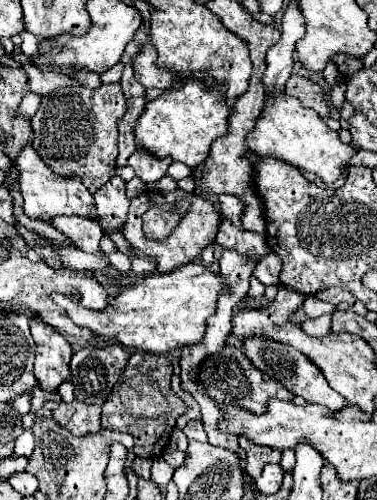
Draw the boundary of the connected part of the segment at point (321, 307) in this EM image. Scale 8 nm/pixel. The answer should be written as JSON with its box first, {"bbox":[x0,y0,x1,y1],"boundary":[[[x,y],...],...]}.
{"bbox":[302,299,336,319],"boundary":[[[306,299],[304,301],[304,305],[302,305],[302,309],[304,309],[304,313],[306,313],[306,317],[310,317],[310,319],[316,319],[316,317],[322,317],[322,315],[332,315],[334,311],[336,311],[336,305],[332,305],[332,303],[326,303],[326,301],[320,301],[320,299]]]}

